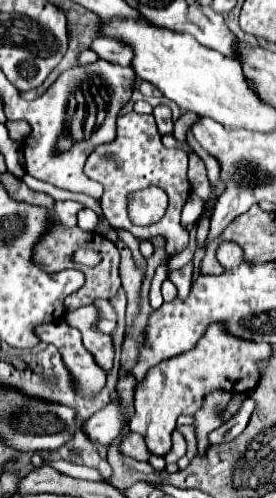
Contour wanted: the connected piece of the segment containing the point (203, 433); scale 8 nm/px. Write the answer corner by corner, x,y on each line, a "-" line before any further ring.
212,392
204,400
204,406
196,412
196,442
198,442
198,452
196,456
204,456
206,448
210,446
208,434
224,424
224,410
228,406
230,394
226,392

